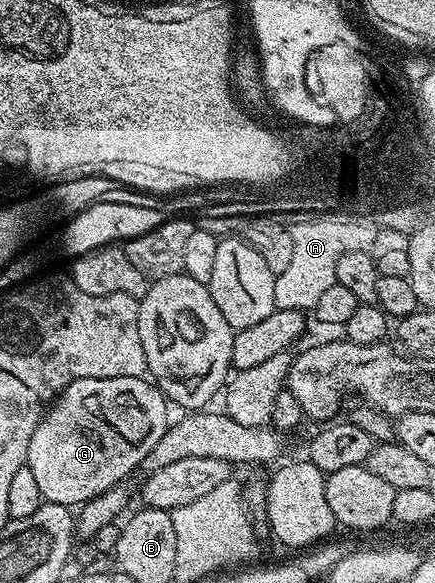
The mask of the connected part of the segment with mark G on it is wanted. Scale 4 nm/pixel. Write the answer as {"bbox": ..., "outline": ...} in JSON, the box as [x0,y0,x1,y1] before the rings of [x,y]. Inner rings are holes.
{"bbox":[27,377,171,507],"outline":[[[112,377],[111,379],[75,379],[46,408],[35,427],[29,444],[27,462],[42,498],[51,505],[80,507],[103,495],[111,487],[122,484],[131,473],[136,474],[143,459],[171,424],[170,402],[164,393],[145,377]]]}

